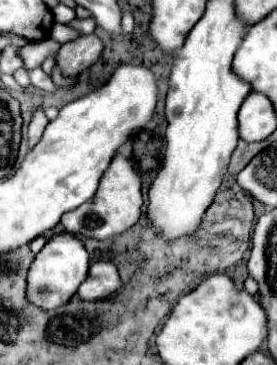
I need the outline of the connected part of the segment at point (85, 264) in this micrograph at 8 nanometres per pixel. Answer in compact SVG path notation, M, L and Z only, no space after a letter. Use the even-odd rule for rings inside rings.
M69 232L53 234L43 246L43 250L37 254L35 262L31 264L29 286L27 286L29 300L33 300L33 304L45 310L53 310L59 308L61 304L67 304L81 286L83 278L87 276L87 268L89 268L89 254L83 242Z

